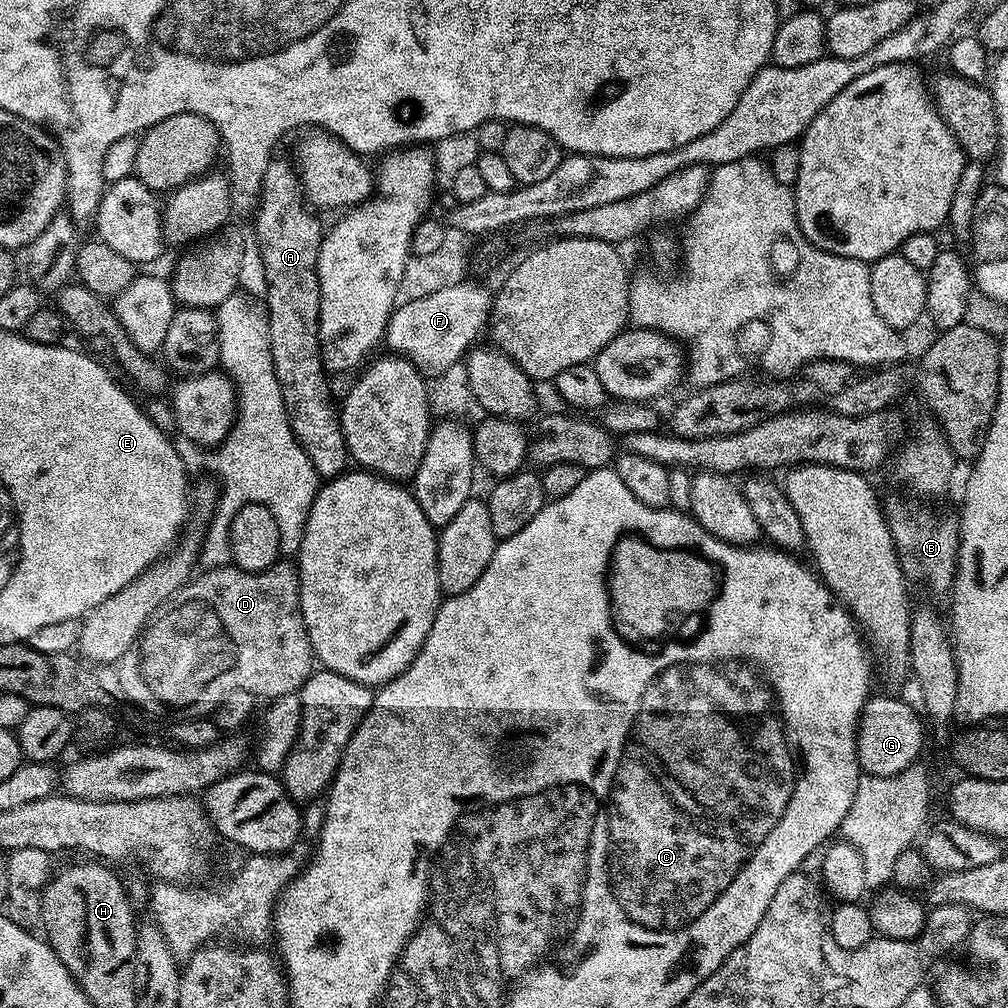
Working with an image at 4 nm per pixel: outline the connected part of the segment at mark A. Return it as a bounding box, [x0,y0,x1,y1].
[254,158,348,480]

